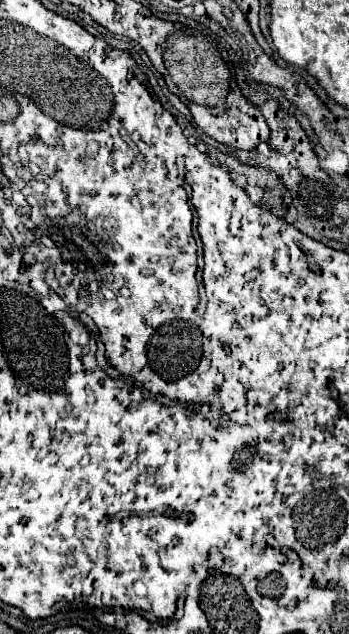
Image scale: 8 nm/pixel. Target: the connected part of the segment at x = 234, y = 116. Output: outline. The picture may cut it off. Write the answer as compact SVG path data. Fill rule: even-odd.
M233 91L229 99L225 99L225 107L217 107L217 115L229 115L229 123L233 123L233 131L229 131L229 139L237 143L237 147L229 147L233 151L253 151L259 143L269 141L269 127L261 115L261 111L241 95L241 91Z

